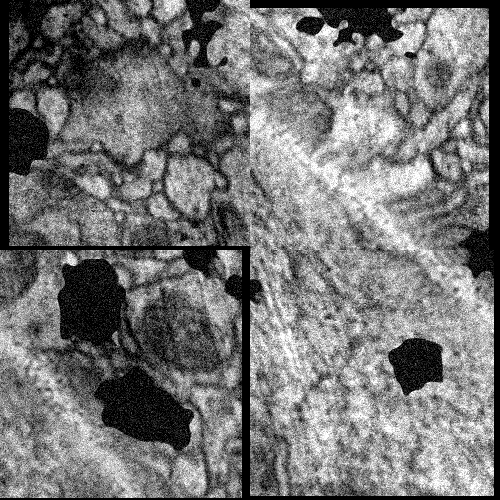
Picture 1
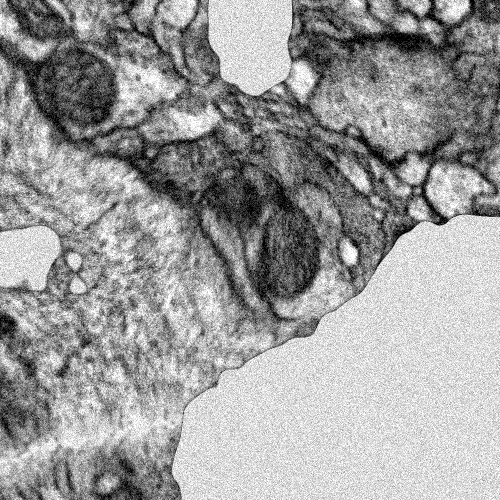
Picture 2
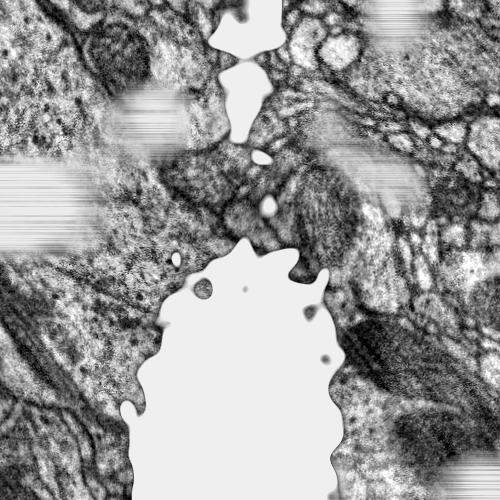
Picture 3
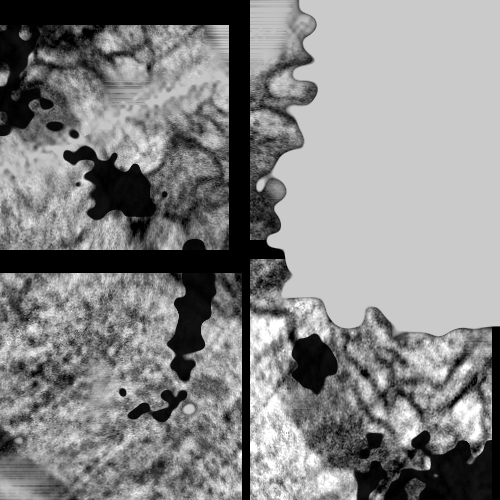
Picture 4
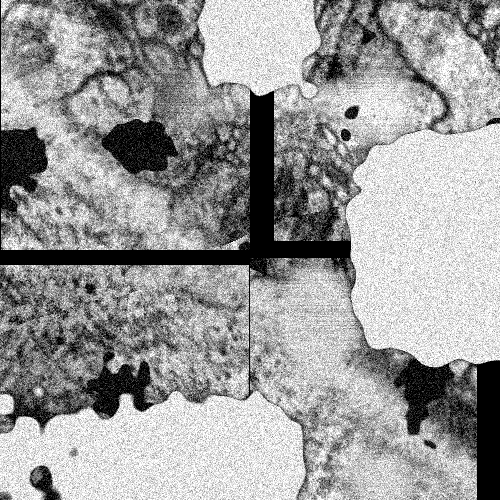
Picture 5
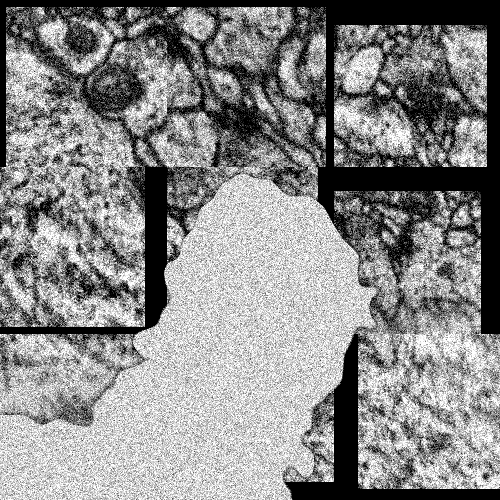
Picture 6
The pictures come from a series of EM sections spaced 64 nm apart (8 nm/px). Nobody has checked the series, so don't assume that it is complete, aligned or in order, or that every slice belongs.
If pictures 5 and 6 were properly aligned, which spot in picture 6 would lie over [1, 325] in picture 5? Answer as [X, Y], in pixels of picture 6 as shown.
[23, 307]

